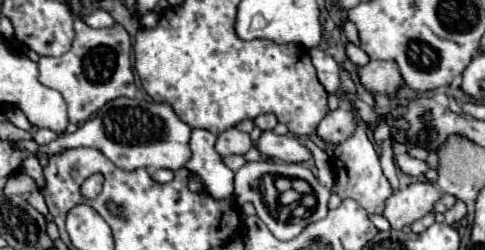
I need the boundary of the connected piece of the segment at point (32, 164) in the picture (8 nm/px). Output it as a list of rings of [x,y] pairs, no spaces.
[[[28,155],[28,157],[26,157],[24,161],[22,161],[22,165],[20,165],[20,171],[22,171],[22,173],[28,173],[30,177],[34,177],[40,189],[44,187],[44,177],[42,177],[42,165],[40,165],[40,161],[38,161],[38,157],[36,157],[36,155]]]

